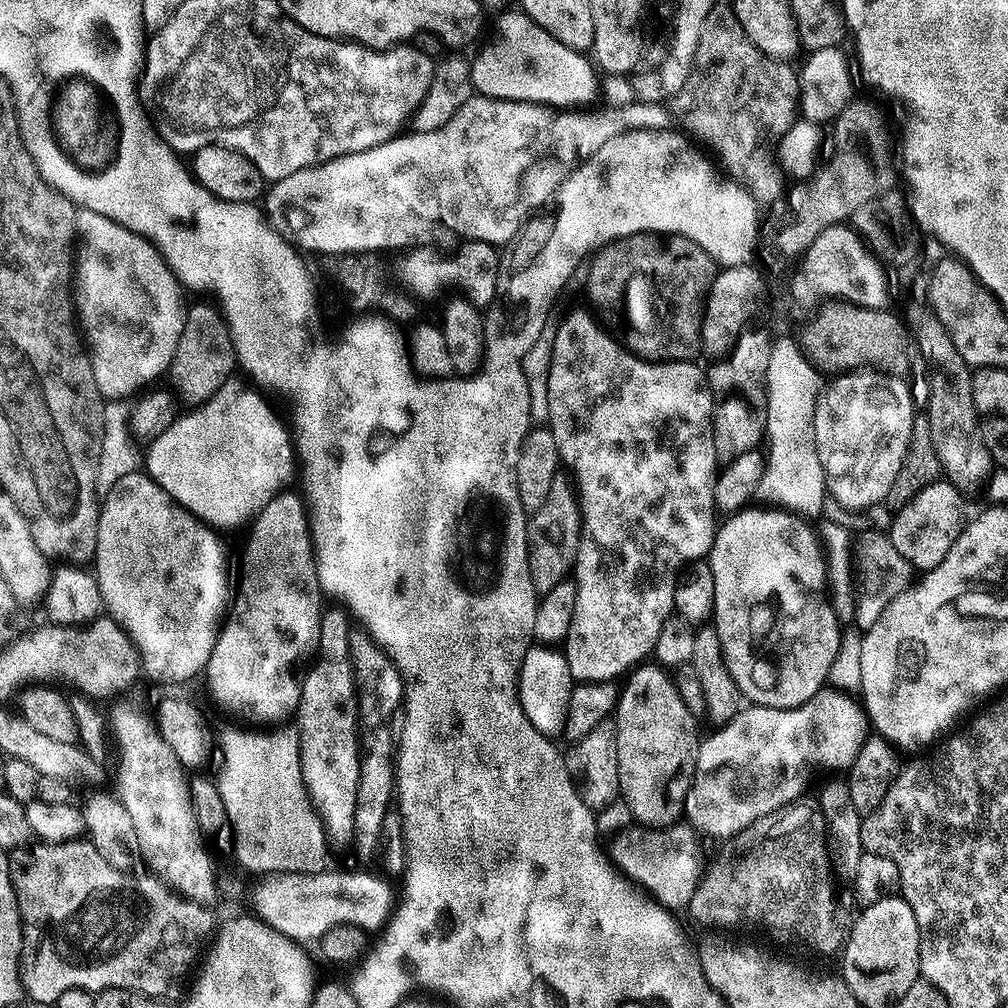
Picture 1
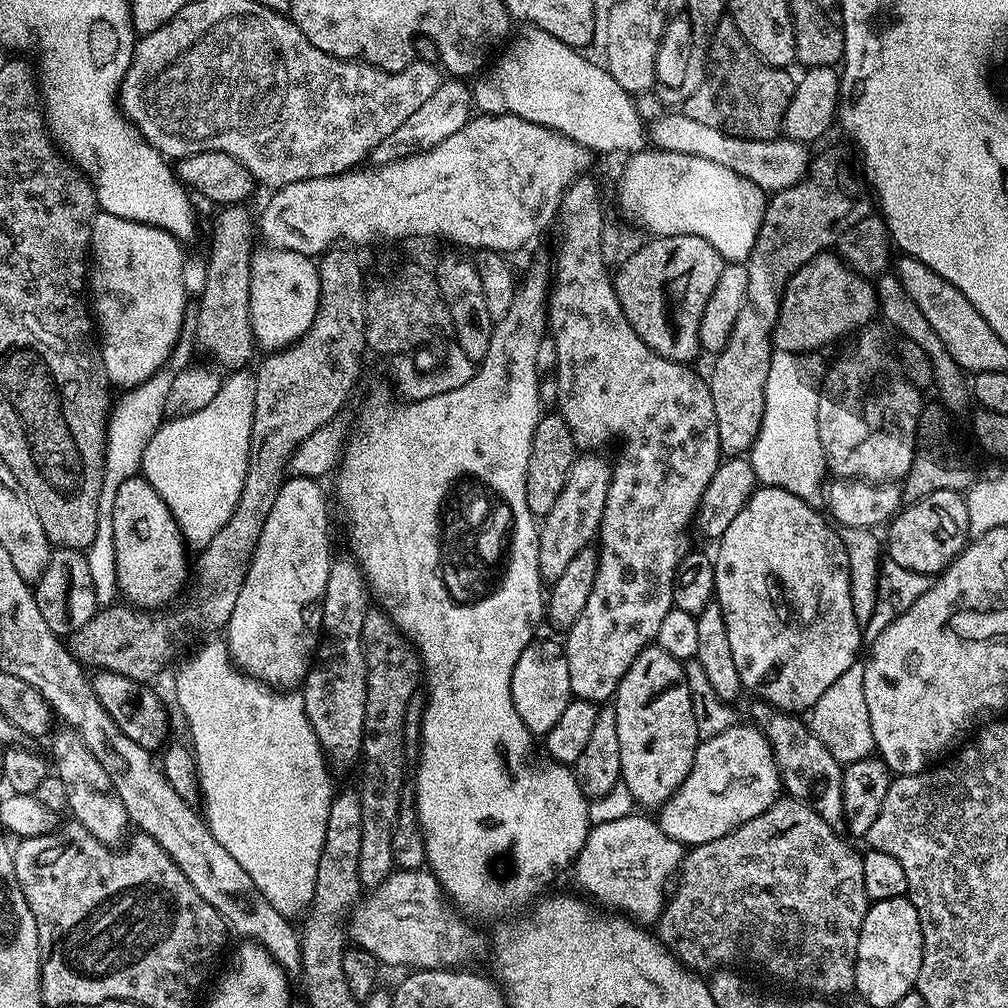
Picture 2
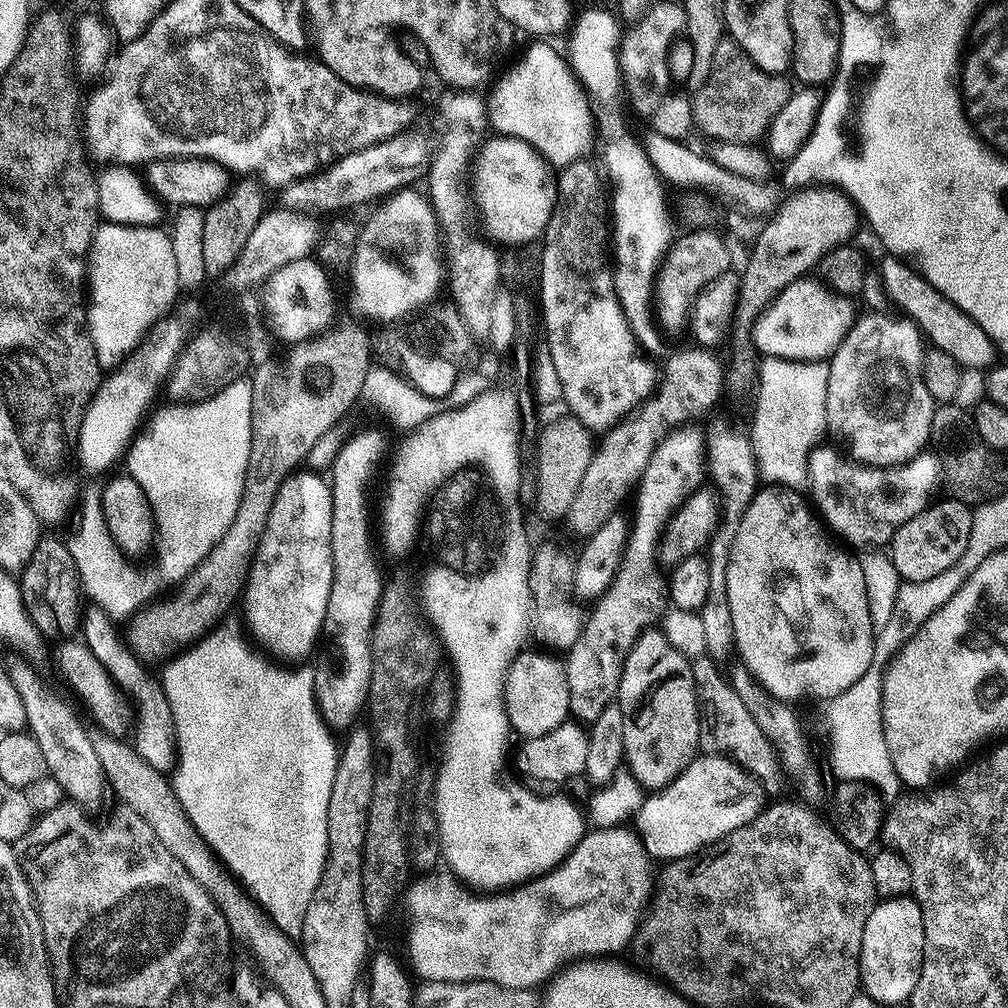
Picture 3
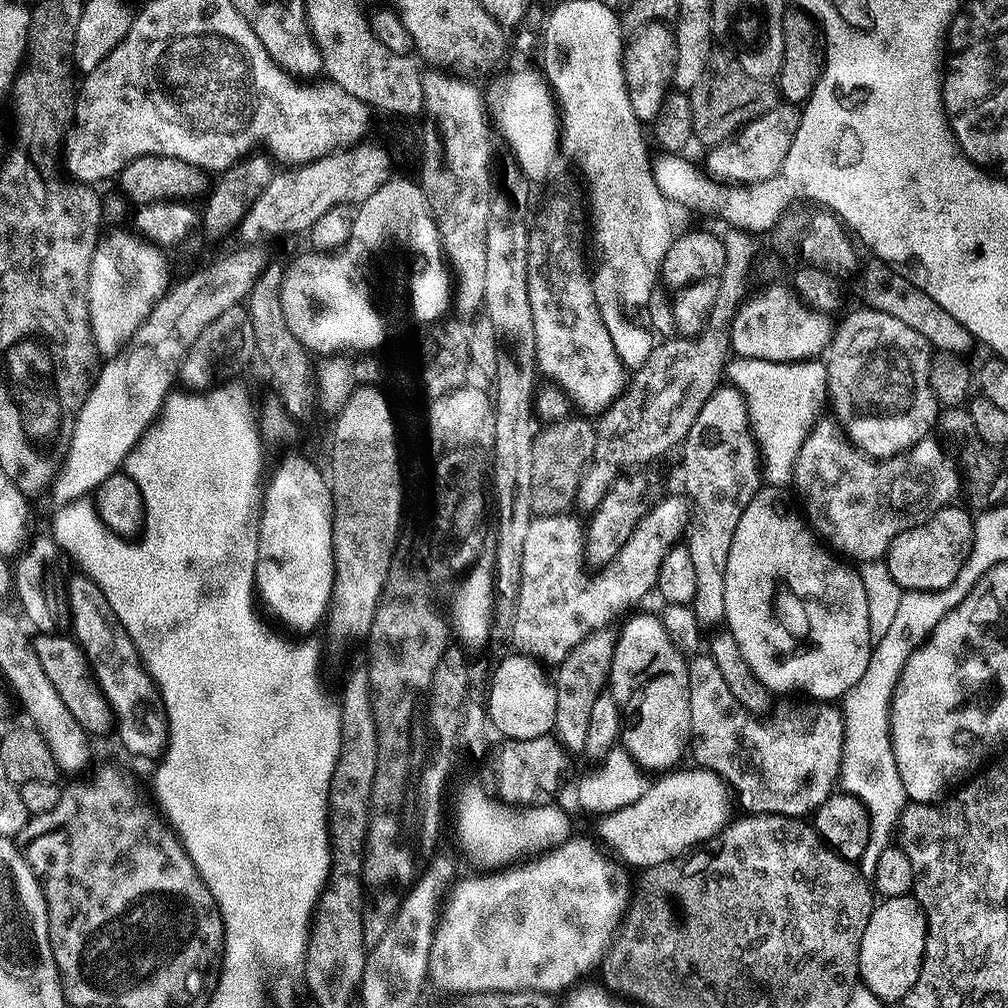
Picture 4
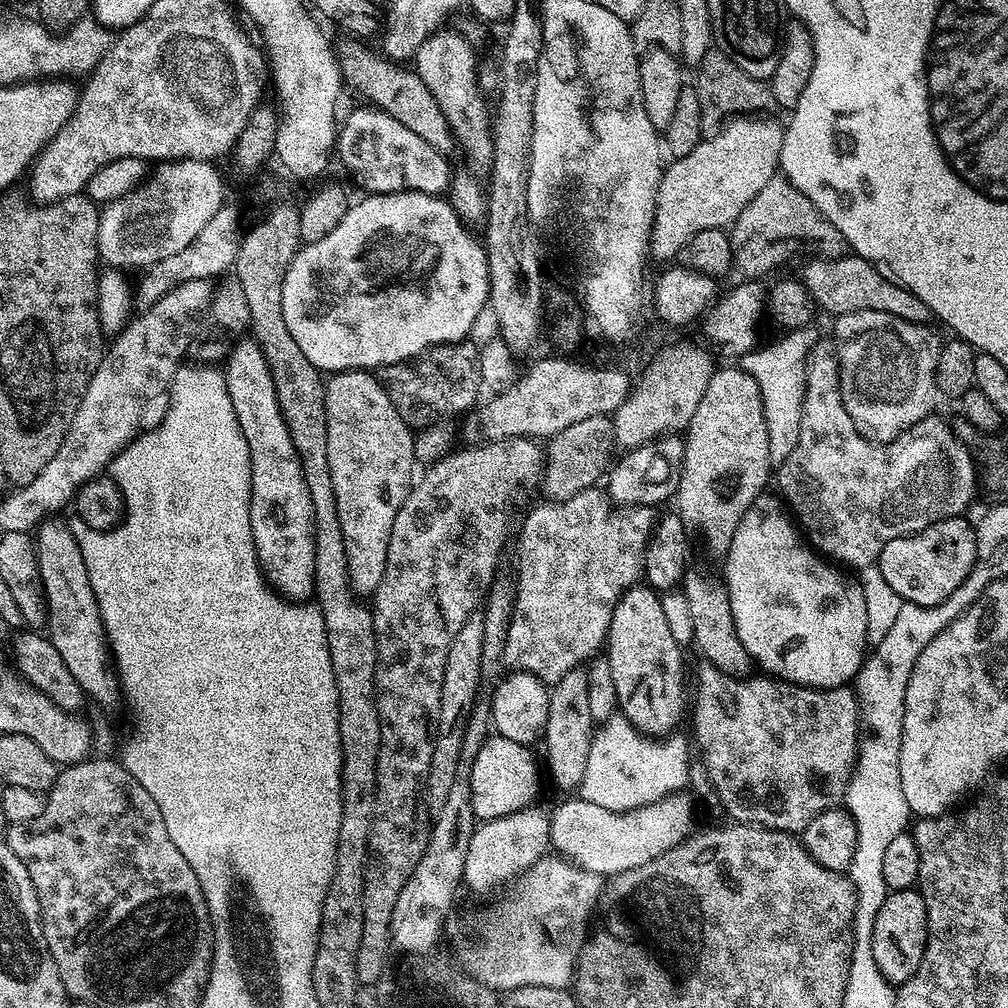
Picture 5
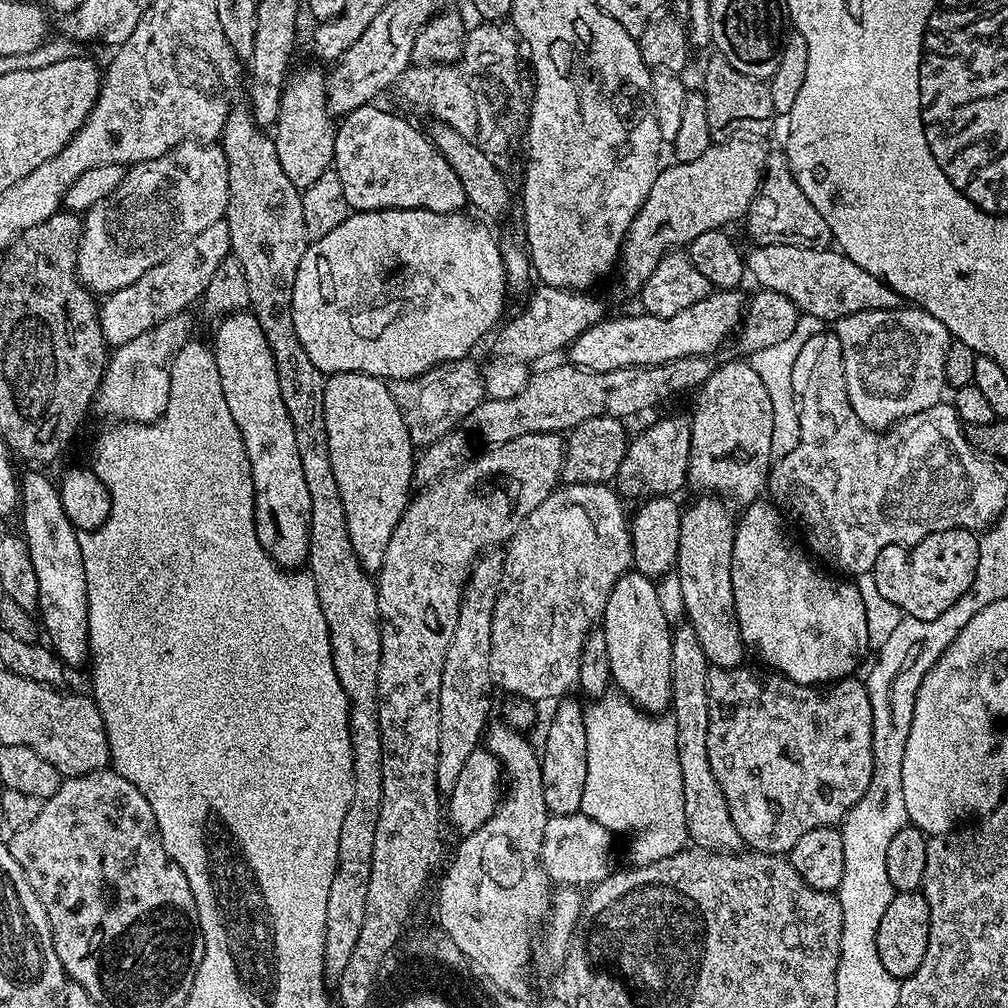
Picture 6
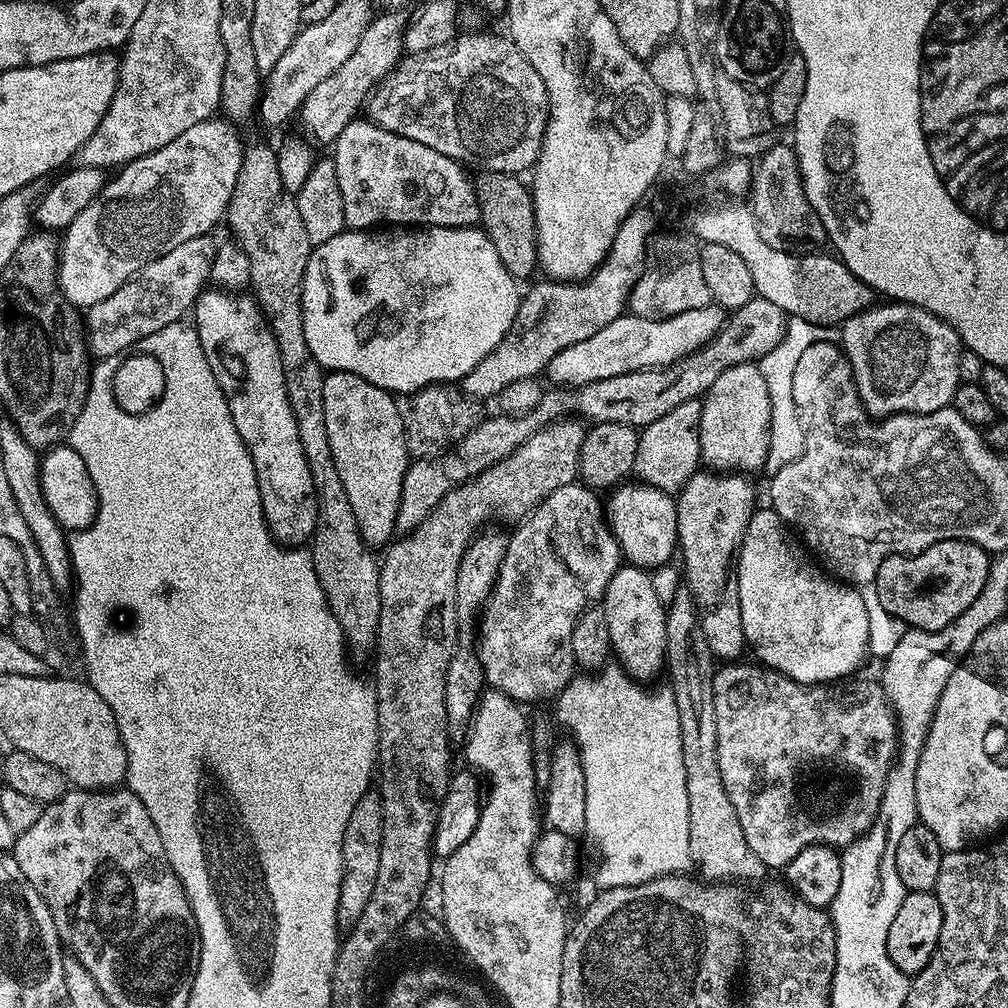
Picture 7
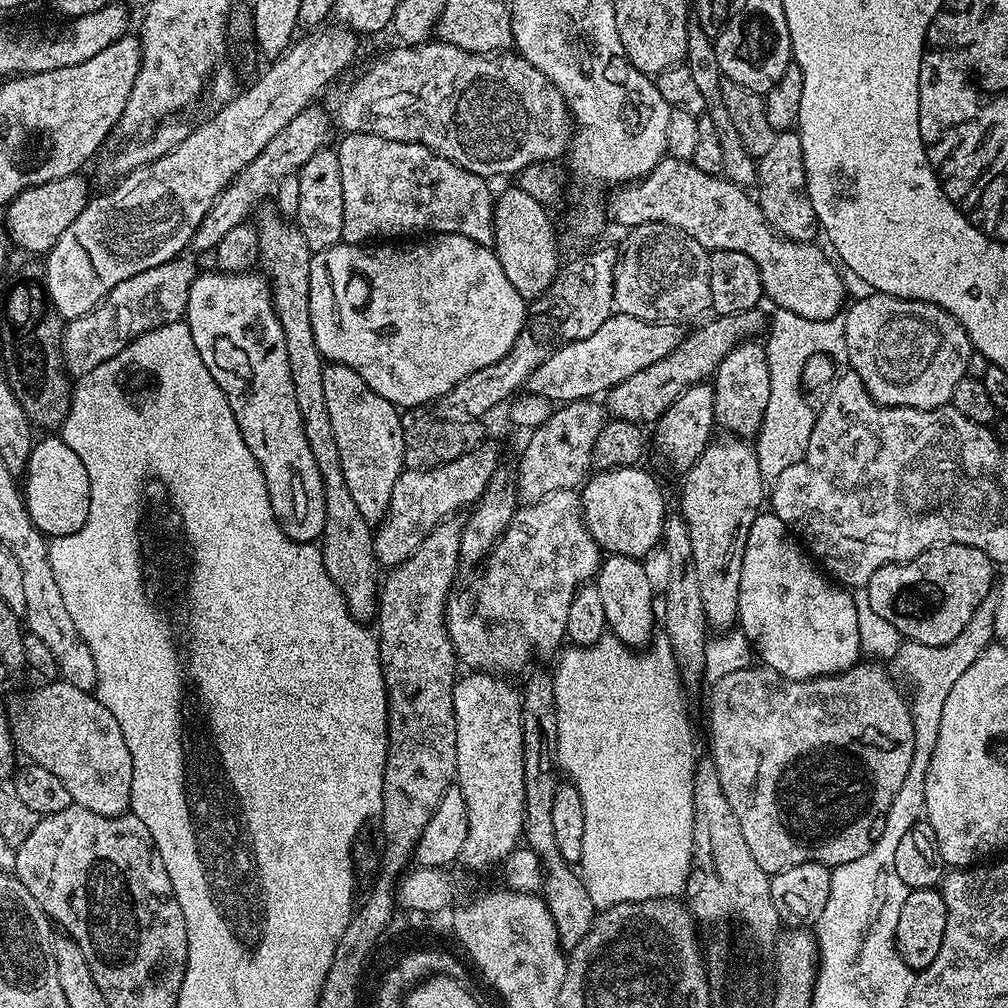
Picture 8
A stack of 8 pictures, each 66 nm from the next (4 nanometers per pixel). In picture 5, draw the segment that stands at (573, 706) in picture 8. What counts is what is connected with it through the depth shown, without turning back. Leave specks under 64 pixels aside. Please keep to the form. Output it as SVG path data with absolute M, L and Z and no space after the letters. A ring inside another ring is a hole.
M613 714L595 729L590 746L590 758L586 762L586 774L578 789L579 799L594 802L594 806L602 806L611 812L629 812L658 802L666 795L679 793L683 789L680 787L688 784L690 759L688 760L688 750L683 742L672 739L676 738L644 736L627 718Z

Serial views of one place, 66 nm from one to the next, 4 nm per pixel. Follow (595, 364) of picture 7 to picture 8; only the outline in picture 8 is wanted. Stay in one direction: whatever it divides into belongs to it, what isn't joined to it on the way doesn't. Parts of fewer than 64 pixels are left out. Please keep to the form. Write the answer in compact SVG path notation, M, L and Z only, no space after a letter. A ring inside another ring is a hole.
M614 314L590 338L564 344L530 374L526 385L528 392L545 396L553 402L587 400L606 394L618 382L646 370L654 362L666 358L675 348L680 347L681 325L651 324L642 318L630 318Z

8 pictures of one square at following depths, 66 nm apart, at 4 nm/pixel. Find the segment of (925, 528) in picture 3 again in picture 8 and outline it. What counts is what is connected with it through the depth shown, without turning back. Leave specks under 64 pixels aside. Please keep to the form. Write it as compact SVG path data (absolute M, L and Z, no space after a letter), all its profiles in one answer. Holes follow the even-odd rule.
M941 544L935 548L927 548L921 556L916 556L913 560L907 560L905 564L887 564L878 570L874 570L874 574L866 586L870 594L870 606L873 607L874 613L878 614L879 617L884 618L886 622L890 622L891 625L896 626L905 641L913 640L926 646L946 646L950 642L954 642L954 638L958 638L958 634L962 634L962 630L966 628L966 622L970 622L970 618L974 618L978 606L982 606L982 602L993 595L994 576L992 580L992 568L994 569L994 561L982 550L978 550L974 546L966 546L965 544Z

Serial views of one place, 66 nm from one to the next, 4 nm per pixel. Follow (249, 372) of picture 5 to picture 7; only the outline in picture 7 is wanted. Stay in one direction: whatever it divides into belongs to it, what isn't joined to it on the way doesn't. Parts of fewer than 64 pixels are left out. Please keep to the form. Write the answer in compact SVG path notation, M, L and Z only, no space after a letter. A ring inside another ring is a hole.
M232 290L201 292L194 305L194 327L206 354L206 362L210 362L210 370L214 370L214 378L218 378L218 386L230 406L230 418L254 462L254 474L258 480L258 494L268 533L276 539L277 544L296 550L311 541L316 525L314 478L309 477L310 466L306 466L306 454L302 452L302 442L298 439L298 424L292 418L290 398L284 397L286 386L282 364L276 355L272 327L264 319L260 305L254 302L251 295L243 300L236 300L236 296L237 293Z

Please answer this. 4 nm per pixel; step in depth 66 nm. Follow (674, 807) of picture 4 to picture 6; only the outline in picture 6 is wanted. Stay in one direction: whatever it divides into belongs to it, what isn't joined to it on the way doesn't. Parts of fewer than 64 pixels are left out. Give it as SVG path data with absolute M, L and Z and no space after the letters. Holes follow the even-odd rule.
M549 815L546 822L546 834L542 834L540 863L549 881L556 886L595 886L610 875L608 859L612 856L613 833L594 822L590 817Z

